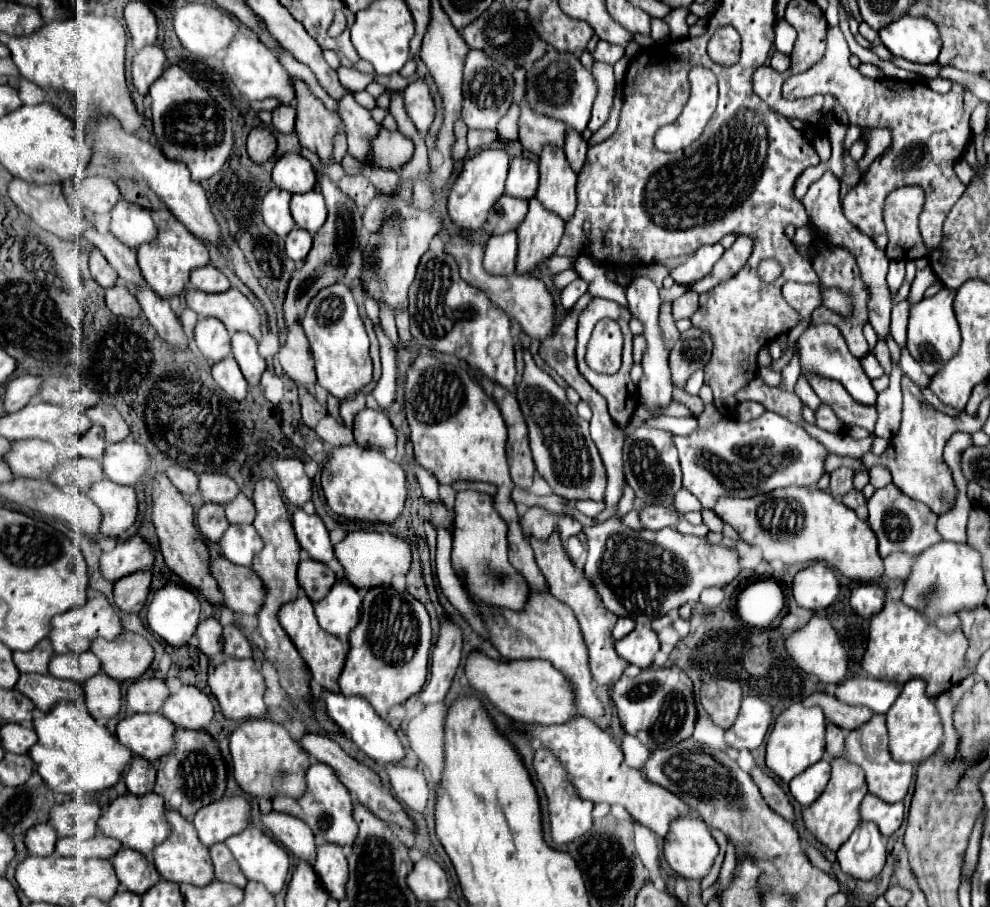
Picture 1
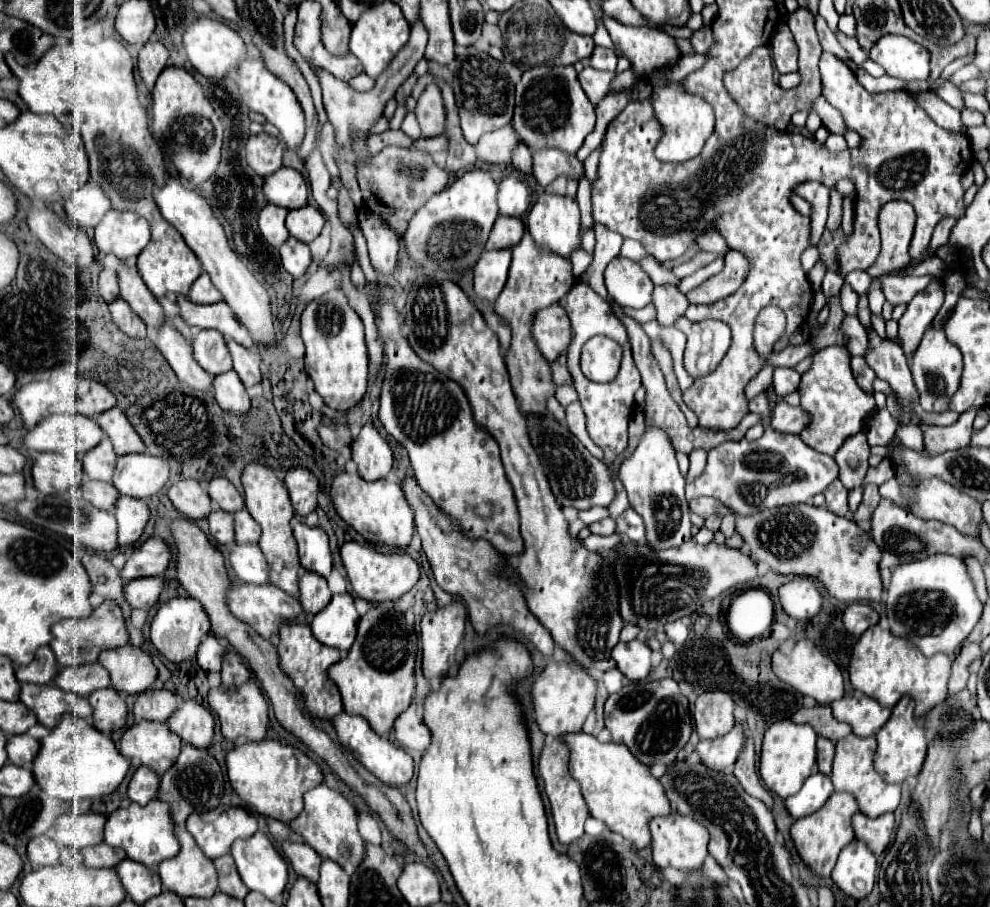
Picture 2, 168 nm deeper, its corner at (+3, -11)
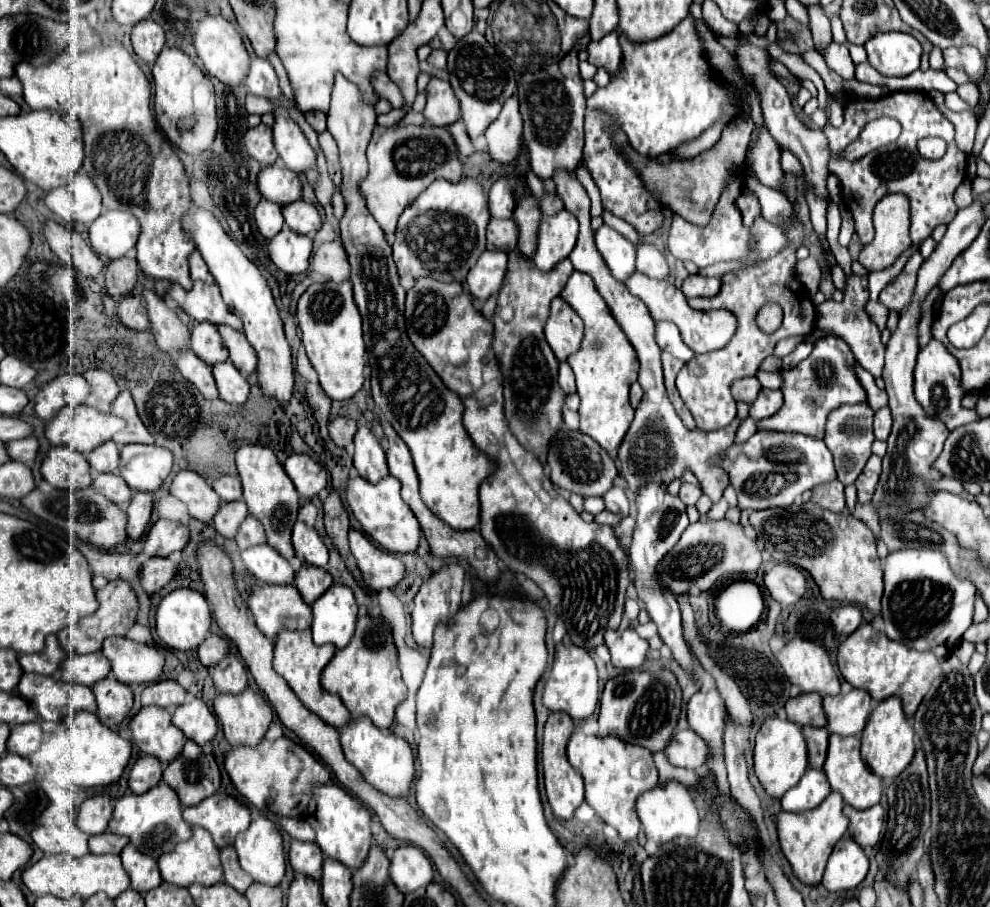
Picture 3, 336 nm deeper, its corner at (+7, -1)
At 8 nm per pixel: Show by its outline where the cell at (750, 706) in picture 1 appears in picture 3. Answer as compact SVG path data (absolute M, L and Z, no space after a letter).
M691 729L673 735L665 753L669 753L669 761L673 765L695 769L695 771L705 769L707 761L711 757L709 745L705 745L705 741Z

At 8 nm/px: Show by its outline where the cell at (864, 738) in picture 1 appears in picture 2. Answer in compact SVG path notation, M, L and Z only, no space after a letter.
M849 735L841 741L837 741L835 743L835 759L833 759L833 773L831 773L835 791L851 793L859 805L859 811L869 817L877 817L877 815L895 811L899 805L899 799L901 799L901 787L885 783L873 769L875 747L877 747L875 737L861 739L857 735Z

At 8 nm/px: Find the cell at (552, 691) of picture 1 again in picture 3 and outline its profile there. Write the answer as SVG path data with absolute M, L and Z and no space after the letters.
M565 637L561 643L555 645L555 661L543 687L543 705L549 711L567 713L573 721L583 721L593 715L597 701L599 701L599 687L597 687L595 661L585 649L573 645L569 637Z

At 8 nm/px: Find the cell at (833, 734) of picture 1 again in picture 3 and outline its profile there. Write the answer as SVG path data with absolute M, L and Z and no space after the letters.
M803 727L803 735L807 739L807 749L809 749L809 763L815 769L821 769L827 757L827 739L829 731L827 729L817 729L817 727Z

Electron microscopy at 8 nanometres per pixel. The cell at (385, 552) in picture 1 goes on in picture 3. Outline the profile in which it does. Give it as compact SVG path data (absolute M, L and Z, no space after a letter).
M349 531L349 547L369 591L377 593L383 587L395 587L403 579L405 563L397 555L371 543L361 531Z

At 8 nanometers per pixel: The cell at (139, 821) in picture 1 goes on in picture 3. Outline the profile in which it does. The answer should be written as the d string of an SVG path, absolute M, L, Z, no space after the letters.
M159 783L157 787L149 789L143 795L123 795L115 801L113 817L109 821L109 831L115 835L125 835L131 839L131 843L145 855L151 855L153 859L161 857L165 851L173 851L177 843L187 841L191 837L191 825L187 825L181 817L181 803L179 797L169 785Z

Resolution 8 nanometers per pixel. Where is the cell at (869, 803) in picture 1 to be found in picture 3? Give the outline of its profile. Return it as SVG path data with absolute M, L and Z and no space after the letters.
M879 803L865 809L865 811L859 811L859 809L853 809L851 805L845 805L843 813L851 821L849 823L851 837L863 849L873 847L879 841L879 835L881 835L881 829L883 829L883 817L885 817L885 811L883 811L883 807Z

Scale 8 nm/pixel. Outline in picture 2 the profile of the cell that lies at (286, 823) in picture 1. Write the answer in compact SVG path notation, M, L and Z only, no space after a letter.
M285 841L283 853L299 877L305 877L305 879L311 879L313 883L317 883L319 867L321 867L321 857L317 855L317 851L313 851L307 843Z

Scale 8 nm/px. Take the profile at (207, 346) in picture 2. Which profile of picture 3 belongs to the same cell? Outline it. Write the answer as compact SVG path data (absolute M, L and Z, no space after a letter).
M199 323L197 327L193 327L191 349L209 367L219 361L227 361L227 357L229 357L227 349L221 341L221 335L213 323Z

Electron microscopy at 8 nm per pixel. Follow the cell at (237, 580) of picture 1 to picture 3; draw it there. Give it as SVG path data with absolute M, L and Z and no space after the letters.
M255 583L247 607L263 635L273 639L281 629L309 629L311 609L295 585Z

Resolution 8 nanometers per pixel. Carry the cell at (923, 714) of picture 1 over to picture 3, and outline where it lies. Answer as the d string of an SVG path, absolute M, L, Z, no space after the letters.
M889 697L875 707L875 713L871 713L863 729L861 757L873 773L877 773L881 779L889 779L897 777L913 761L913 755L915 755L915 729L903 713L901 699Z

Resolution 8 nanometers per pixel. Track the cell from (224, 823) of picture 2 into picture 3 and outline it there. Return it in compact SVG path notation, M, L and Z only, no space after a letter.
M207 797L201 805L185 807L183 819L193 827L203 827L211 833L215 845L233 845L235 837L249 829L251 811L233 797Z

